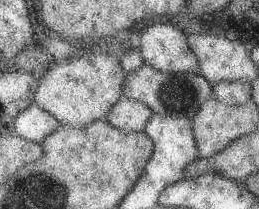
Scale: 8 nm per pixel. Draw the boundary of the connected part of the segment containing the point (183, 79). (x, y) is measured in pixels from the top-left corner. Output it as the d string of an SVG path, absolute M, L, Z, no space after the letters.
M144 64L131 73L126 82L124 97L149 105L155 114L165 117L191 117L195 120L199 111L214 97L214 86L199 72L164 73L150 64Z

